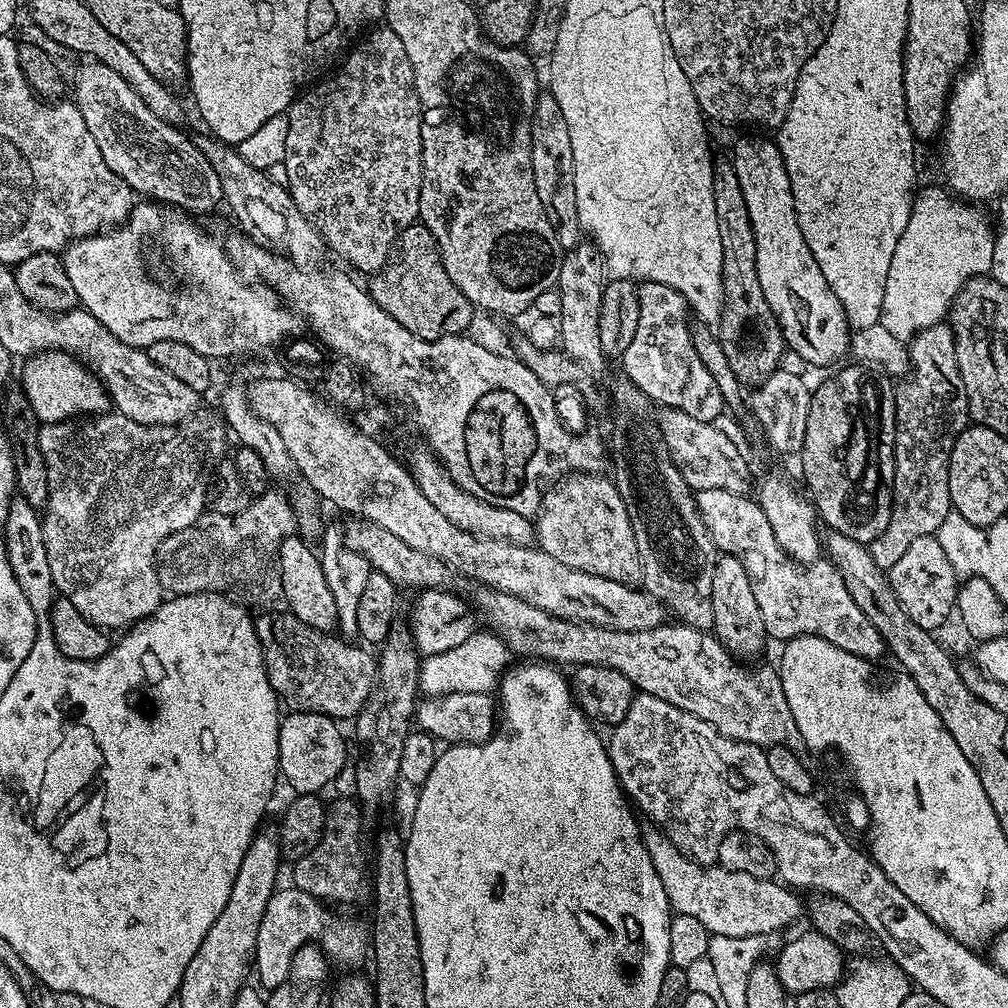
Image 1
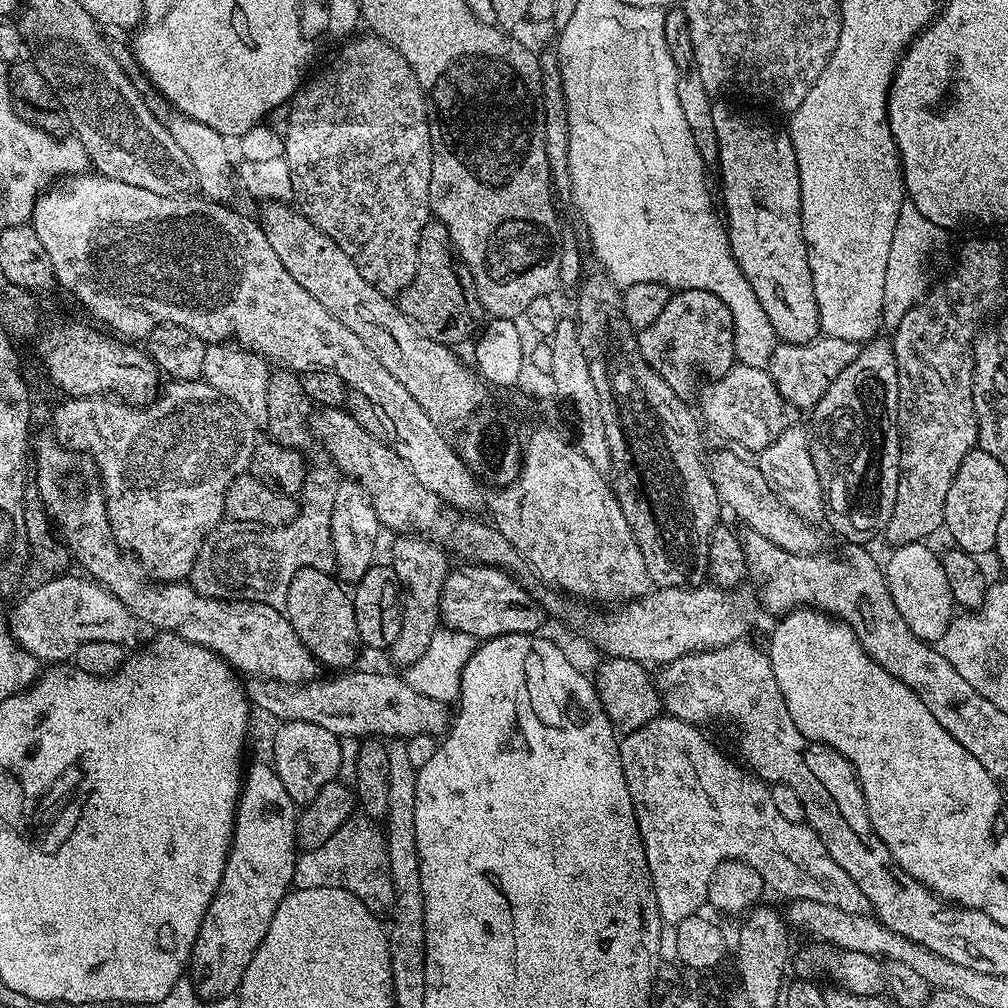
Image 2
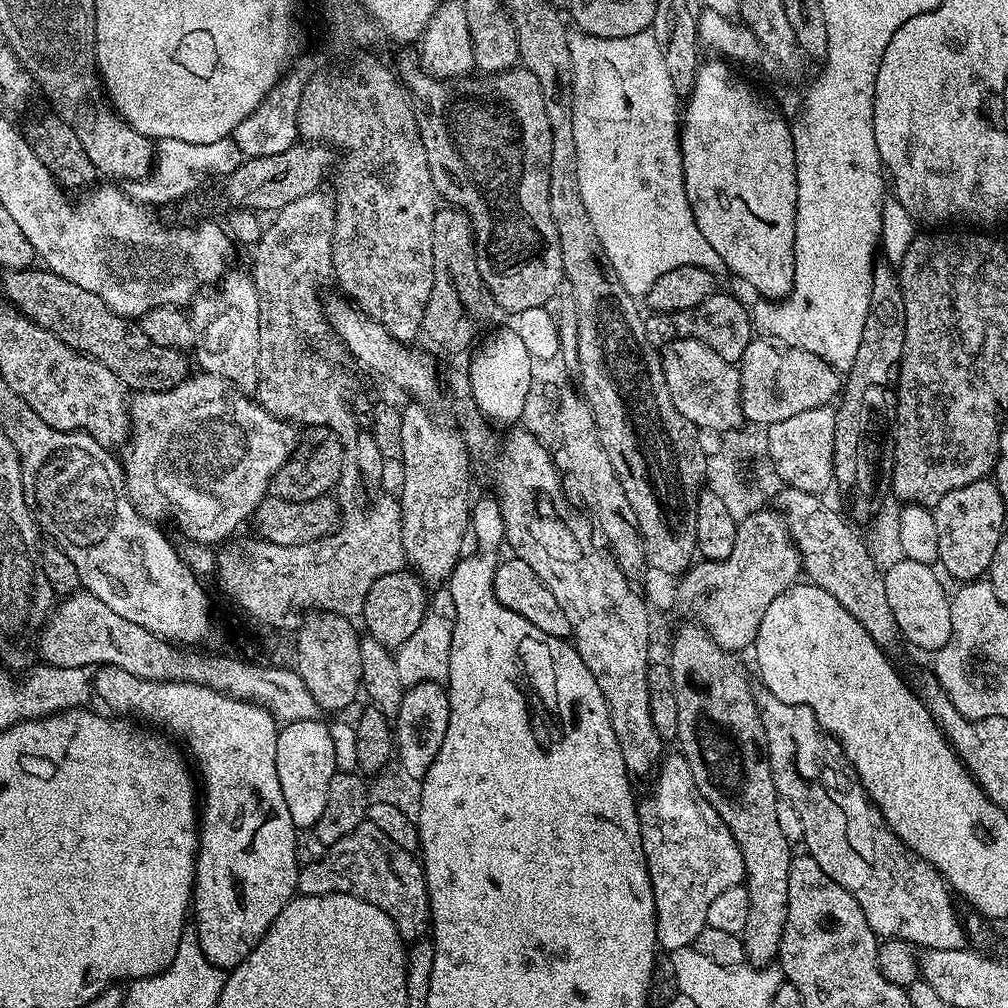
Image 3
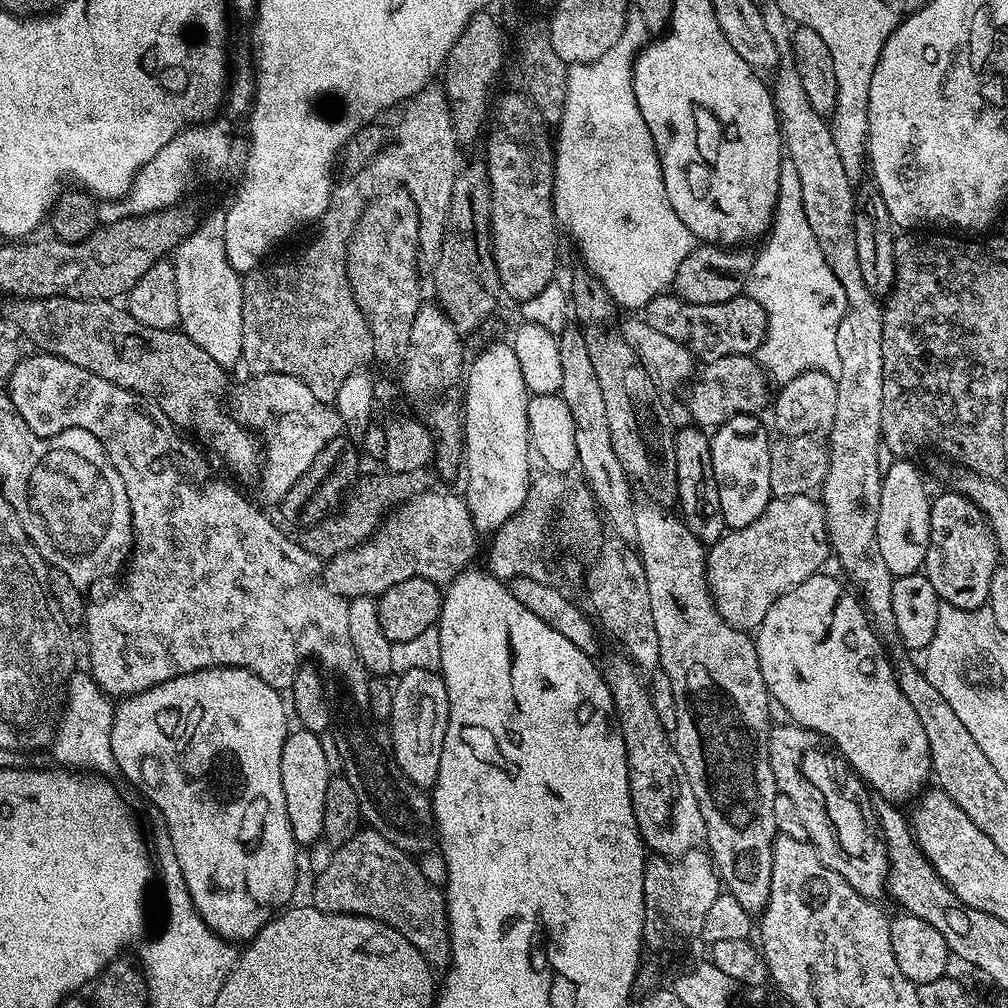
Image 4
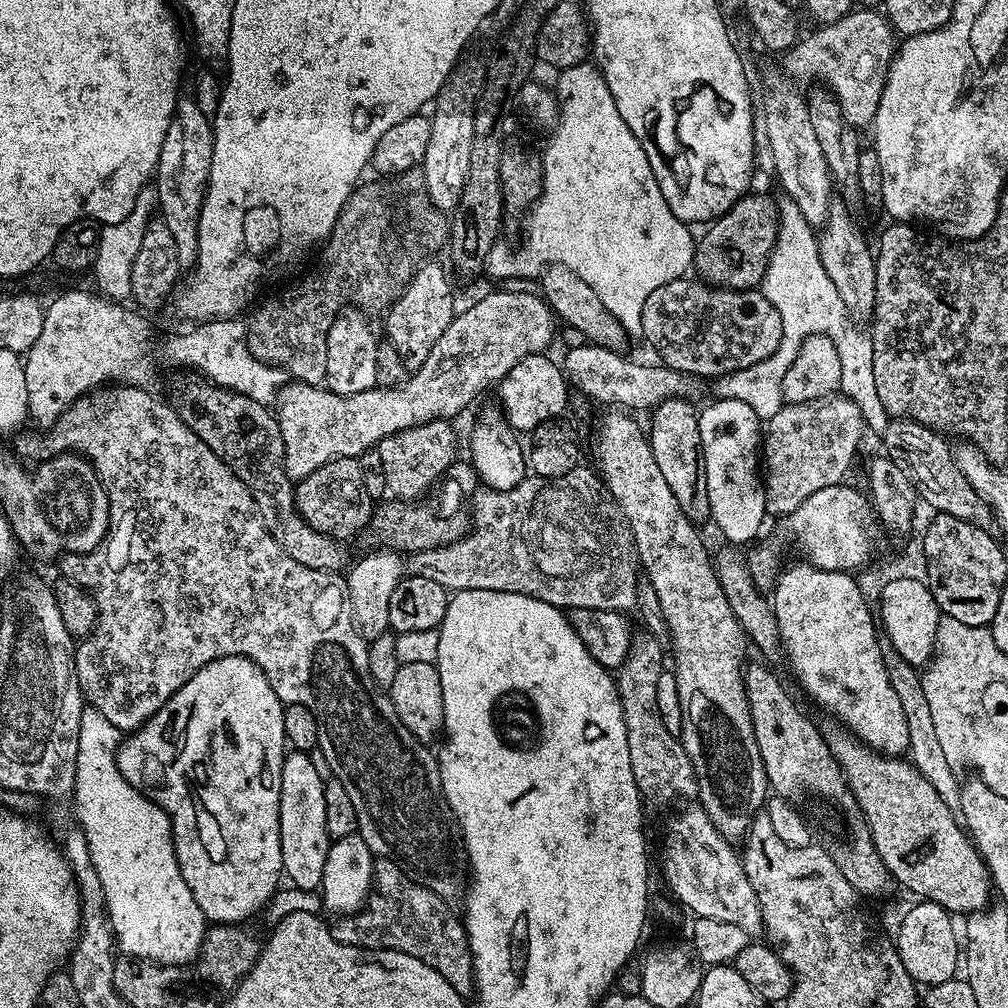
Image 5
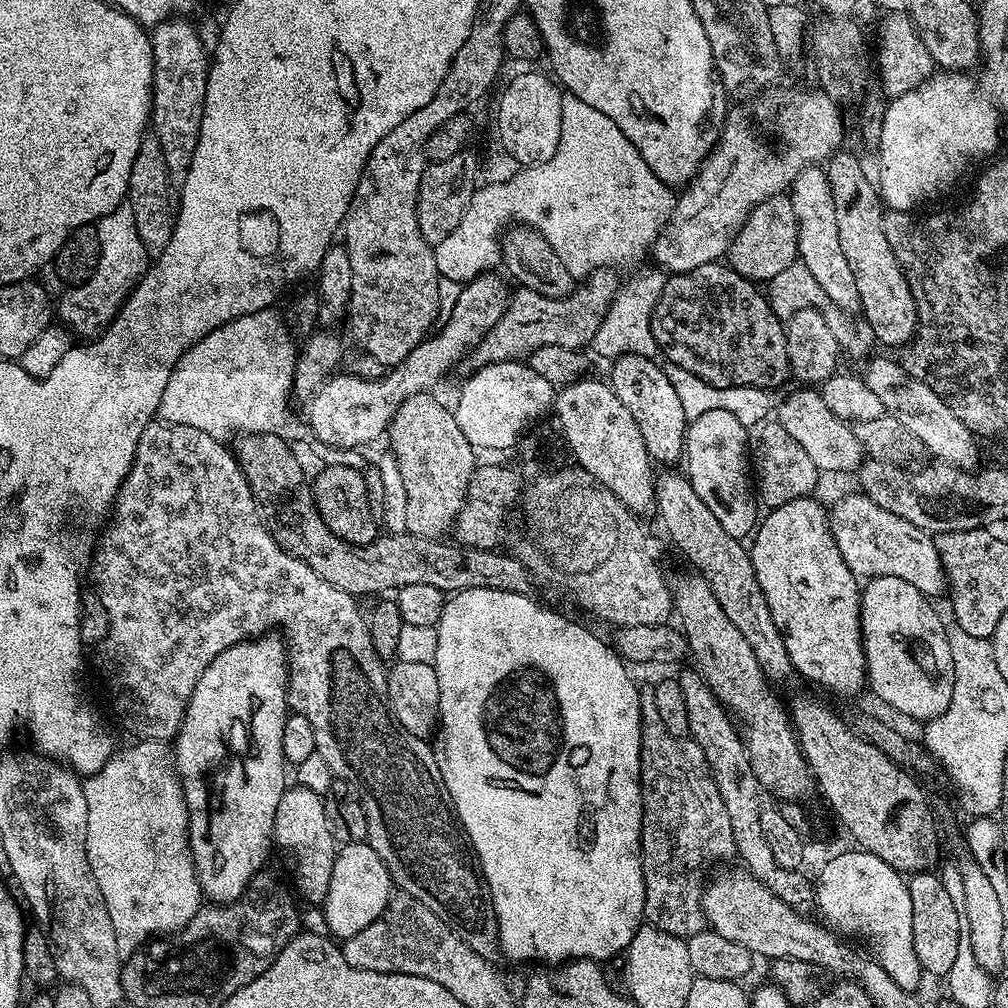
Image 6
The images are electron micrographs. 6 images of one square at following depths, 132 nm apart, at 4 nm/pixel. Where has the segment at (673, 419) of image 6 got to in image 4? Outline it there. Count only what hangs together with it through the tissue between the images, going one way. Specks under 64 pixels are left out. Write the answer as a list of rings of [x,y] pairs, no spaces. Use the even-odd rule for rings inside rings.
[[[699,426],[691,427],[681,427],[674,442],[678,474],[678,512],[690,534],[694,534],[694,538],[698,538],[701,544],[711,546],[724,537],[726,525],[722,518],[722,502],[718,502],[718,486],[714,482],[709,433]]]

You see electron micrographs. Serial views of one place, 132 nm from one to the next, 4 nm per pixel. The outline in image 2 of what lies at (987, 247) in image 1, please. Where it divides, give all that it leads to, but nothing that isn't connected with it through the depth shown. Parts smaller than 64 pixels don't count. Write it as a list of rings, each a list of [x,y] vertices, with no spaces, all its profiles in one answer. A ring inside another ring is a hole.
[[[904,199],[898,214],[898,226],[890,241],[890,258],[886,258],[886,286],[882,290],[882,324],[885,329],[896,329],[898,322],[902,322],[902,318],[906,318],[913,306],[928,293],[928,259],[936,248],[939,236],[942,236],[941,229],[930,222],[930,218],[926,218],[912,200]]]

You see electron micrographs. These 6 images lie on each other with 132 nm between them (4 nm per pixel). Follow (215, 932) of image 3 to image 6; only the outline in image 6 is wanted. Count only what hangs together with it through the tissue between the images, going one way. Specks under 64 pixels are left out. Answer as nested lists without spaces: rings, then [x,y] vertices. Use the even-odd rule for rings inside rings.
[[[265,634],[254,640],[244,640],[240,644],[230,646],[230,650],[222,650],[210,666],[198,678],[198,686],[194,686],[194,694],[190,694],[188,709],[184,711],[184,720],[180,730],[174,737],[174,771],[180,778],[180,788],[184,791],[184,801],[188,811],[188,841],[192,847],[192,861],[196,867],[196,877],[200,883],[200,891],[211,903],[229,904],[244,895],[246,886],[261,871],[260,868],[268,860],[268,851],[274,848],[272,831],[274,830],[274,814],[278,810],[278,802],[282,802],[282,794],[286,787],[284,768],[286,761],[282,754],[282,730],[286,718],[290,715],[288,707],[288,654],[286,644],[279,635]]]

